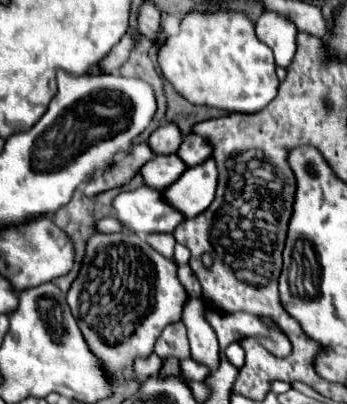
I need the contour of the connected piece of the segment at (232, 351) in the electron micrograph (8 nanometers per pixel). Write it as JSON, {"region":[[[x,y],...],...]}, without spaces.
{"region":[[[233,342],[231,346],[227,346],[225,350],[225,358],[235,366],[235,368],[241,368],[243,366],[243,356],[245,352],[241,352],[241,346],[237,342]]]}

